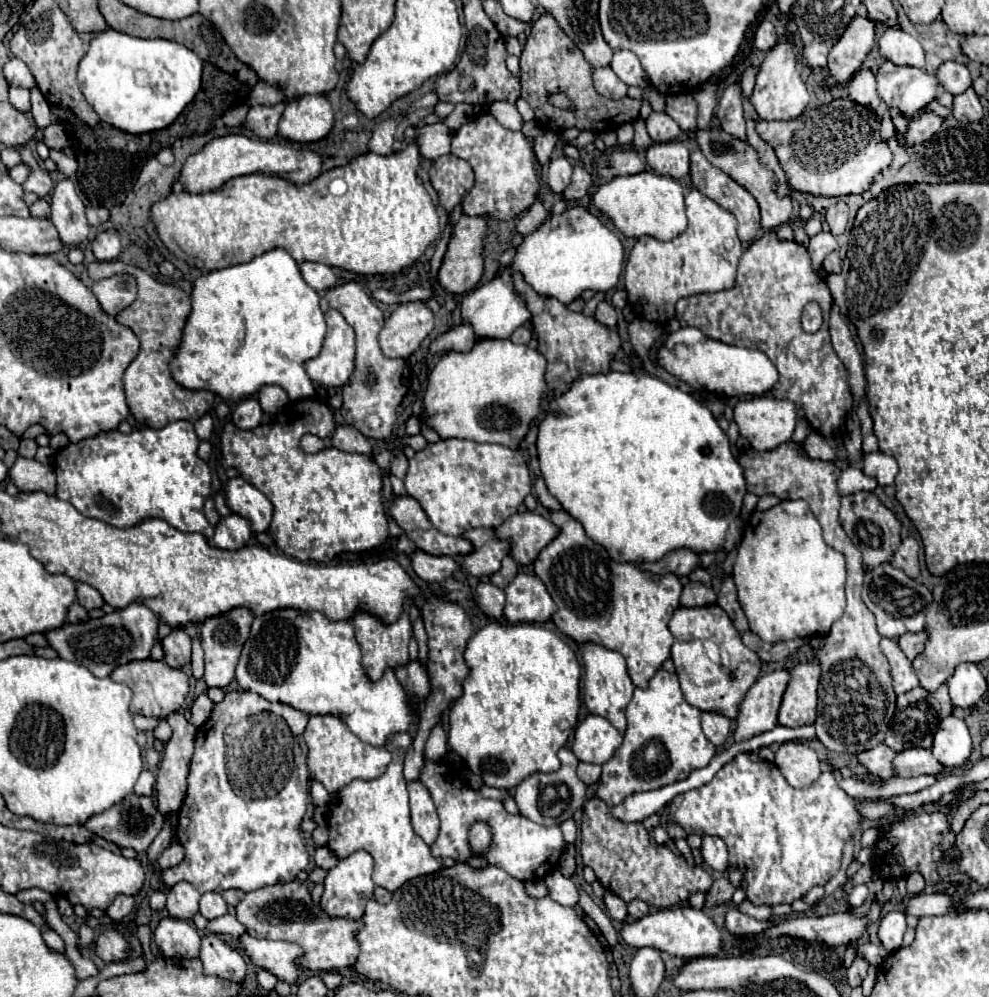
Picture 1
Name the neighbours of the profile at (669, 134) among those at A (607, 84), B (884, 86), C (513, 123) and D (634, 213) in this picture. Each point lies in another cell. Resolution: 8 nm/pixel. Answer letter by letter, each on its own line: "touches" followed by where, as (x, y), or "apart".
A: apart
B: apart
C: apart
D: apart

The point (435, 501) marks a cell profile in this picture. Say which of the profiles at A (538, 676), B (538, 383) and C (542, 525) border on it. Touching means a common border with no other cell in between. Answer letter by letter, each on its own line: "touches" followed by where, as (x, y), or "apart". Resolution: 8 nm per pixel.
A: apart
B: touches (482, 442)
C: touches (505, 520)

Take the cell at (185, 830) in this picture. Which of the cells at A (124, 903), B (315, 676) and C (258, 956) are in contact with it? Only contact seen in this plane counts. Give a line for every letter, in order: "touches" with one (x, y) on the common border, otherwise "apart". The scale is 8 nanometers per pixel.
A: apart
B: touches (274, 702)
C: apart

